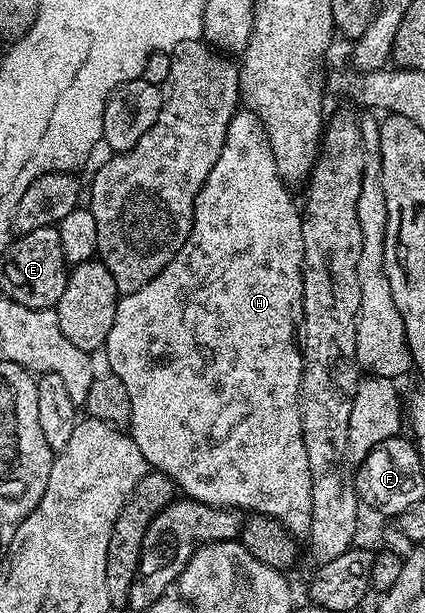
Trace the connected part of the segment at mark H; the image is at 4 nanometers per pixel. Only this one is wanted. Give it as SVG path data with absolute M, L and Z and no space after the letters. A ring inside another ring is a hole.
M249 111L235 113L233 119L228 123L228 135L226 136L224 147L220 151L220 159L216 159L216 163L212 167L212 171L208 175L204 187L198 193L198 198L194 204L194 226L190 232L190 240L186 242L184 252L177 259L171 261L168 267L164 267L164 271L160 271L160 275L156 275L156 279L148 279L148 283L144 283L144 287L119 296L118 306L116 307L116 319L112 319L112 331L108 331L104 354L106 353L106 361L110 364L107 365L109 372L115 373L120 379L120 383L124 383L124 387L128 387L128 399L132 403L128 432L133 437L136 447L140 447L140 453L144 455L146 464L151 470L172 478L177 488L181 492L182 489L186 492L183 494L189 500L199 501L202 505L213 505L219 509L237 509L239 511L249 511L250 513L262 513L265 517L271 517L272 520L278 522L287 533L291 535L297 535L297 533L306 535L310 532L310 516L312 515L312 471L310 470L308 451L304 451L304 439L302 438L302 406L300 404L300 394L302 391L302 350L296 344L300 337L300 314L302 312L302 264L304 263L304 239L302 238L303 214L300 212L299 206L298 209L294 206L294 201L290 198L286 185L287 182L278 173L276 159L272 155L270 145L266 142L266 133L262 130L261 119L258 118L256 113Z

